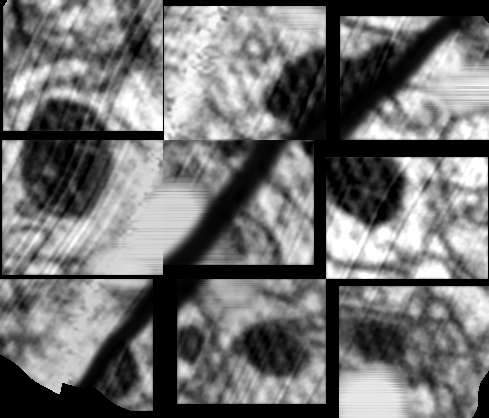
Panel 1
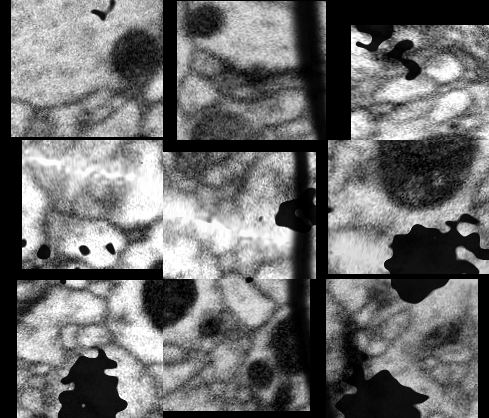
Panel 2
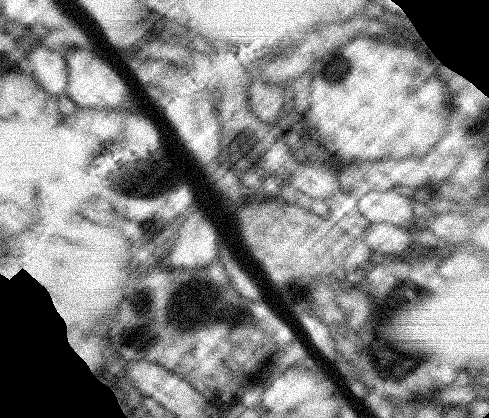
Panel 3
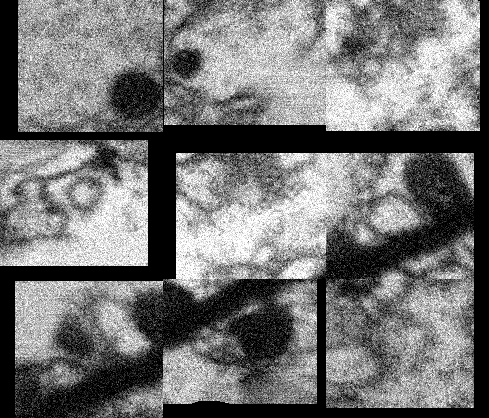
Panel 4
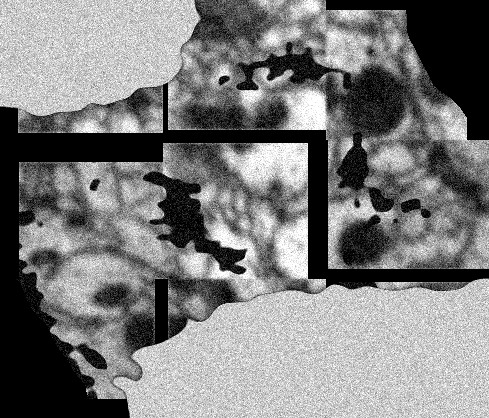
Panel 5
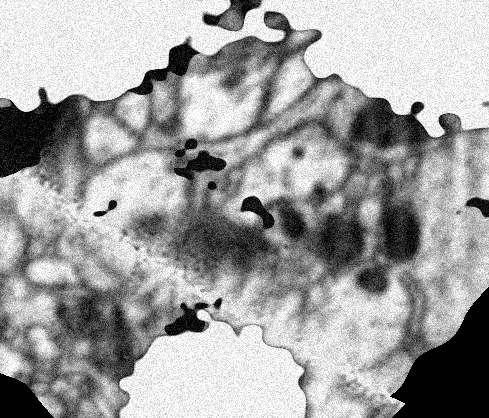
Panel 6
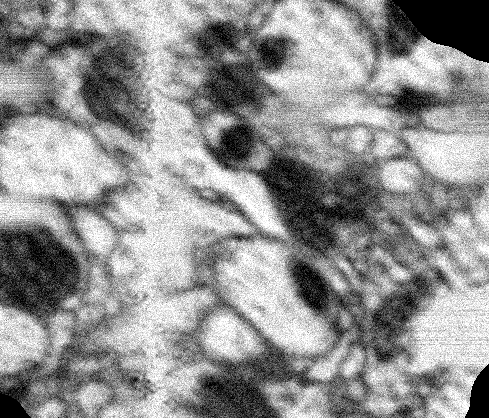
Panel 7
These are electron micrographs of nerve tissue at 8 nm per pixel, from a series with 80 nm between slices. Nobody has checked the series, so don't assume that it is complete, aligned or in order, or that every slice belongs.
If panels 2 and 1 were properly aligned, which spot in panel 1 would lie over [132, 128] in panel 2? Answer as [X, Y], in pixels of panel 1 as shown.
[311, 297]

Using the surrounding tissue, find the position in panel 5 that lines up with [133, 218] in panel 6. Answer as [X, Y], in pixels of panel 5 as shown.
[288, 119]

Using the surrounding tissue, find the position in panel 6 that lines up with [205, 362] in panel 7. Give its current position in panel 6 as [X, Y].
[78, 117]

